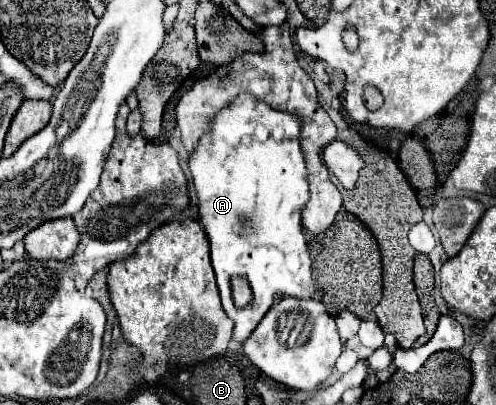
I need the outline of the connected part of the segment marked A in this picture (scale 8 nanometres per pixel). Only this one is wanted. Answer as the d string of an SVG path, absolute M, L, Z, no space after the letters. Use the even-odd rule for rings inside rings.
M240 95L228 107L224 107L212 121L212 129L200 139L194 153L190 153L190 171L198 193L200 223L210 241L210 257L216 271L222 307L230 319L234 319L234 341L242 349L244 339L252 335L266 311L272 307L276 295L290 295L298 299L314 297L312 261L308 241L302 233L300 211L308 201L306 163L300 149L300 121L292 113L276 111L254 95ZM232 277L244 277L252 287L252 303L248 307L234 307L228 281Z

